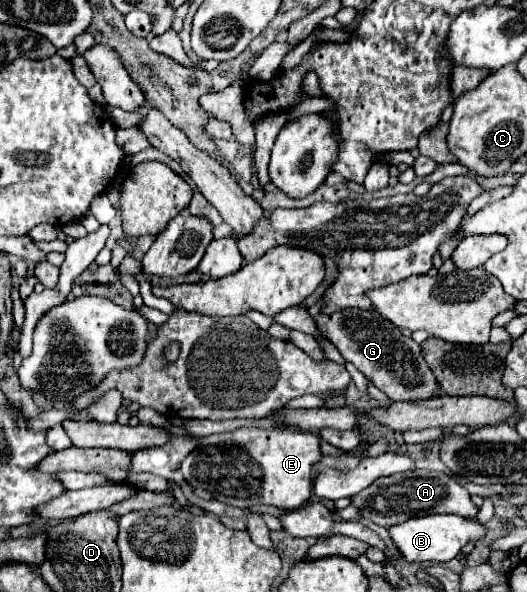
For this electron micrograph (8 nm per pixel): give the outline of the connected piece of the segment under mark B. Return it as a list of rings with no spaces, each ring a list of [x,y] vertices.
[[[435,514],[435,516],[411,518],[403,524],[391,526],[389,532],[407,562],[443,564],[443,562],[449,562],[451,558],[455,558],[465,544],[469,544],[469,542],[475,544],[477,540],[485,538],[487,528],[481,522],[471,520],[471,518],[461,518],[461,516],[453,516],[453,514]]]

